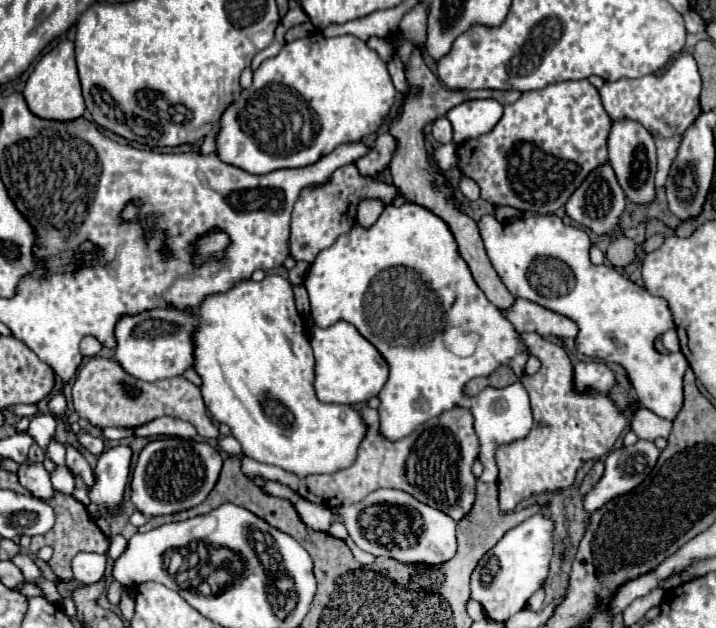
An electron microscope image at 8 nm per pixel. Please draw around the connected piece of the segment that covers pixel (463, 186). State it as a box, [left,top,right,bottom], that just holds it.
[460,176,480,200]

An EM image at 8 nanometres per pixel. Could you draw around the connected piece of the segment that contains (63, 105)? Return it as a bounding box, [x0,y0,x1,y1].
[22,40,84,122]

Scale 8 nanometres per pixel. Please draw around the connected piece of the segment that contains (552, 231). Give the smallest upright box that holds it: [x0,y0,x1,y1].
[478,214,688,420]

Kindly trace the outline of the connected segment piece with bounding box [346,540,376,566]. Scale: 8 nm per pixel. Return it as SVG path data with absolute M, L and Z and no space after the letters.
M346 540L348 542L348 546L350 546L350 550L352 550L352 554L354 554L354 558L360 562L360 564L364 564L364 566L368 566L368 564L372 564L374 560L376 560L376 556L374 554L368 554L368 552L364 552L364 550L360 550L352 540Z

